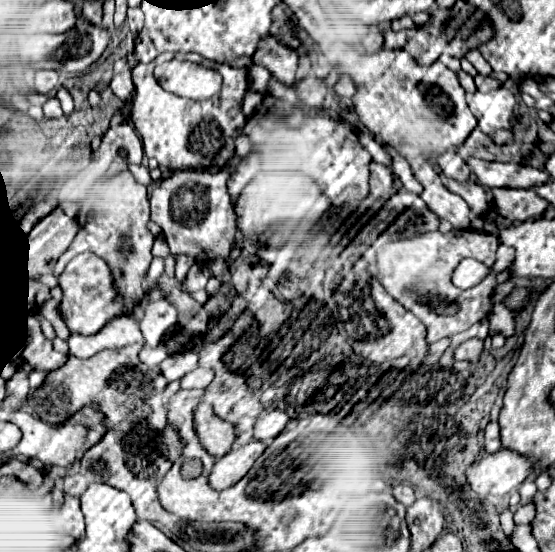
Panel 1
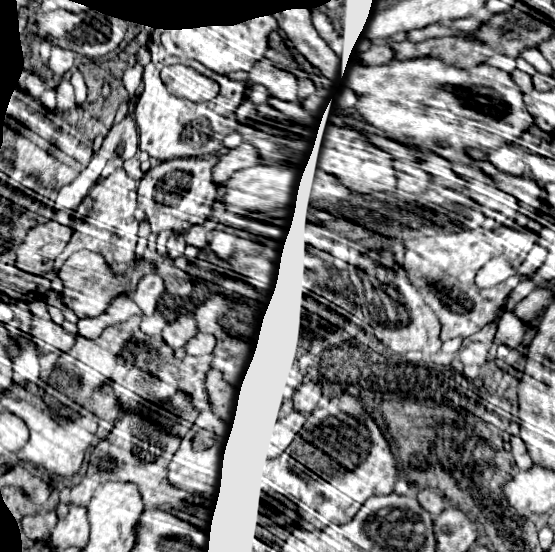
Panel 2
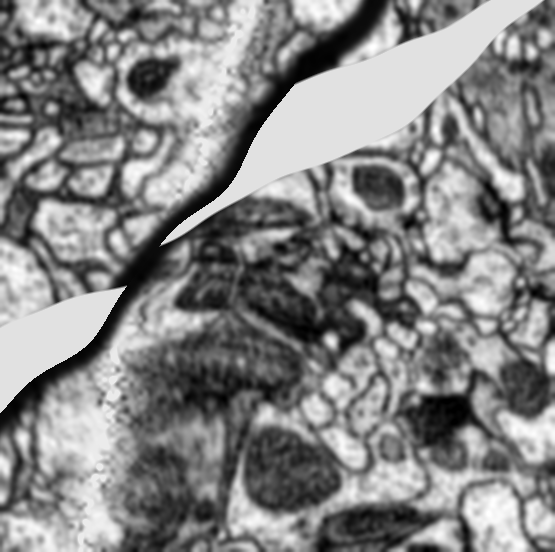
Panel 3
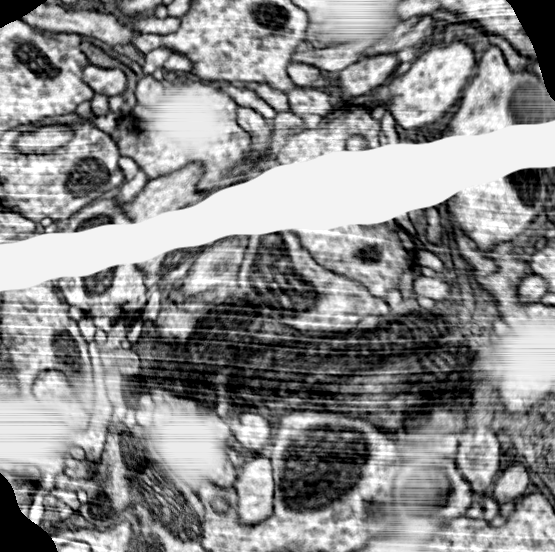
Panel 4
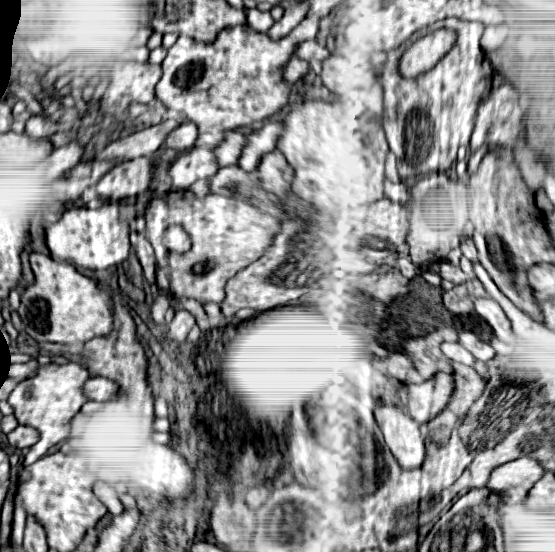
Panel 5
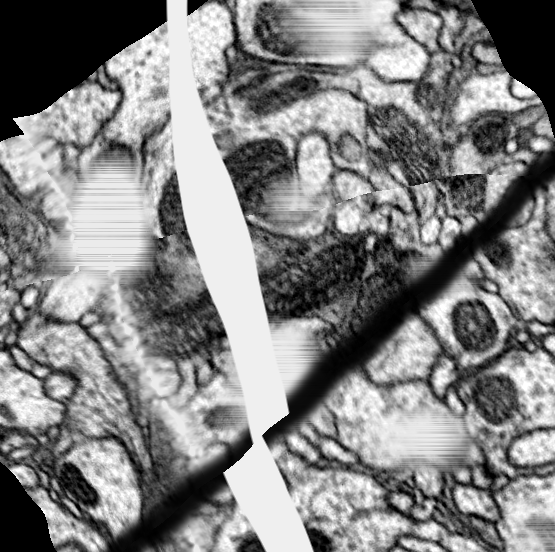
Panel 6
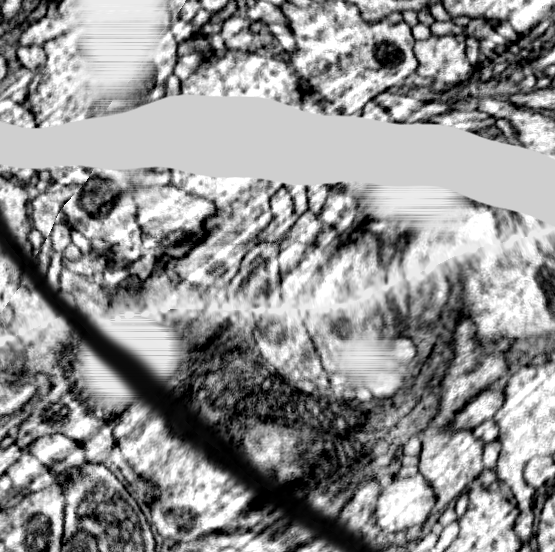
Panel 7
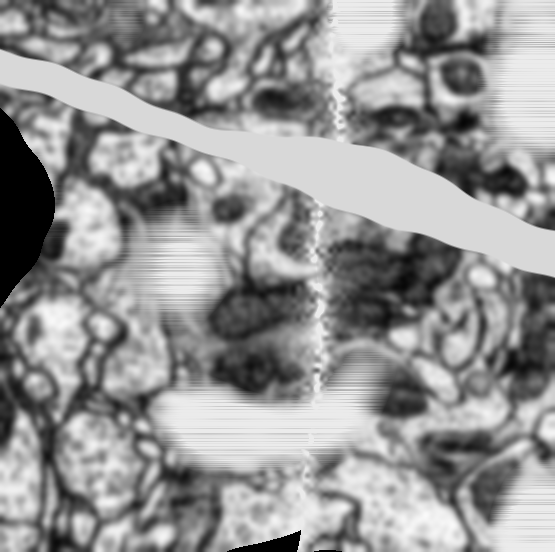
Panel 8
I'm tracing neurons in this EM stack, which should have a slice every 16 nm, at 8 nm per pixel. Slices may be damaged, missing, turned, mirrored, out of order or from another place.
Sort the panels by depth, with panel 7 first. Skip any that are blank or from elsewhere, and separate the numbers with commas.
7, 4, 5, 6, 8, 1, 2, 3

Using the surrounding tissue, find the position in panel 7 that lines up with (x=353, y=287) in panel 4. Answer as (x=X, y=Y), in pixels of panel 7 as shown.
(x=311, y=349)

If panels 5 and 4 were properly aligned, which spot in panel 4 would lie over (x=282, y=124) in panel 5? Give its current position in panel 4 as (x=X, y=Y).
(x=217, y=90)

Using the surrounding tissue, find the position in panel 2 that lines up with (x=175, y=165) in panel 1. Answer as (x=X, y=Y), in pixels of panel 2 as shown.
(x=163, y=156)

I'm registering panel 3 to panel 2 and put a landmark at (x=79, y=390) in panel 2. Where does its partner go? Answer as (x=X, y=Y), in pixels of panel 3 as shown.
(x=508, y=384)

